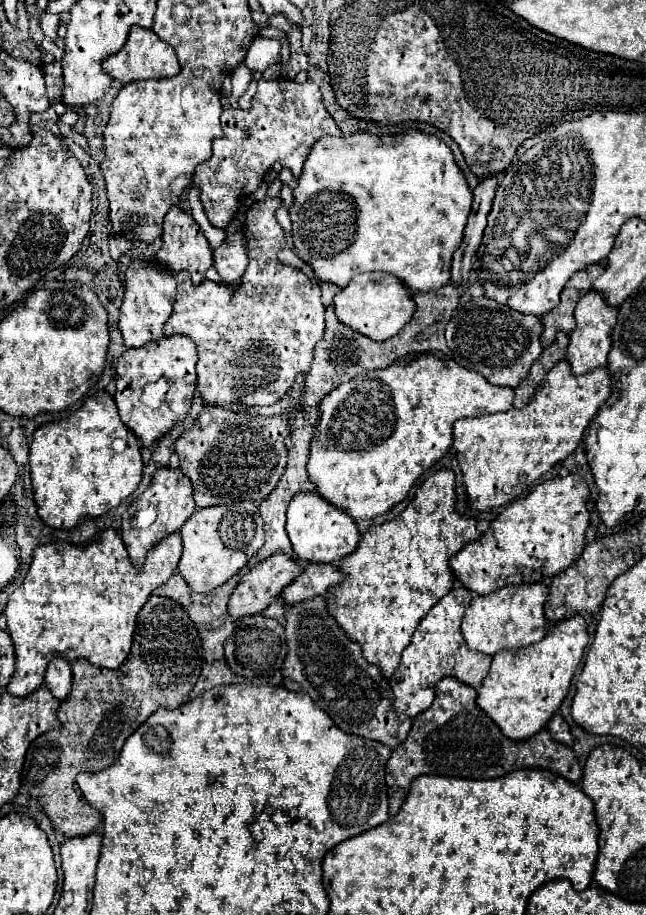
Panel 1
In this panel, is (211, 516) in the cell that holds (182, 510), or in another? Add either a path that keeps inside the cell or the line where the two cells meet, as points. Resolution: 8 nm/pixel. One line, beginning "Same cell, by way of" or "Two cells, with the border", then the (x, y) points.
Two cells, with the border (180, 532), (181, 527), (183, 527), (183, 525), (191, 518), (191, 515), (195, 513), (196, 508)

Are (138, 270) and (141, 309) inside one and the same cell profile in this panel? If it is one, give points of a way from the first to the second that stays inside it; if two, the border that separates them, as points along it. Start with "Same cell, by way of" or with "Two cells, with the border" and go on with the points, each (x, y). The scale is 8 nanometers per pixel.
Same cell, by way of (139, 290)

